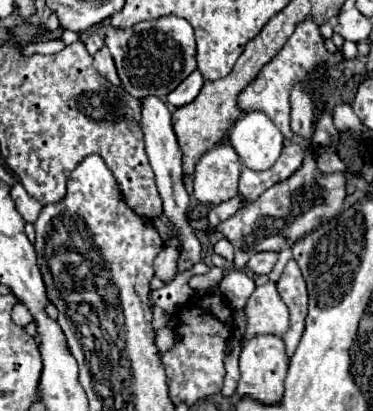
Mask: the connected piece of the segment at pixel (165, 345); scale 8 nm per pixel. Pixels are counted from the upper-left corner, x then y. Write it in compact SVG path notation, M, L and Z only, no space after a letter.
M165 327L156 331L155 343L160 353L171 350L175 343L174 331Z

